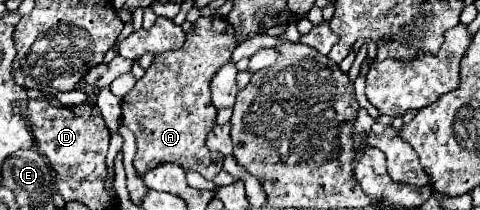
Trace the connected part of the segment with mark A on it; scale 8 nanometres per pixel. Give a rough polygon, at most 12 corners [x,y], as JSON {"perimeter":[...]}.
{"perimeter":[[195,22],[123,98],[143,174],[173,162],[213,180],[209,84],[237,44]]}

